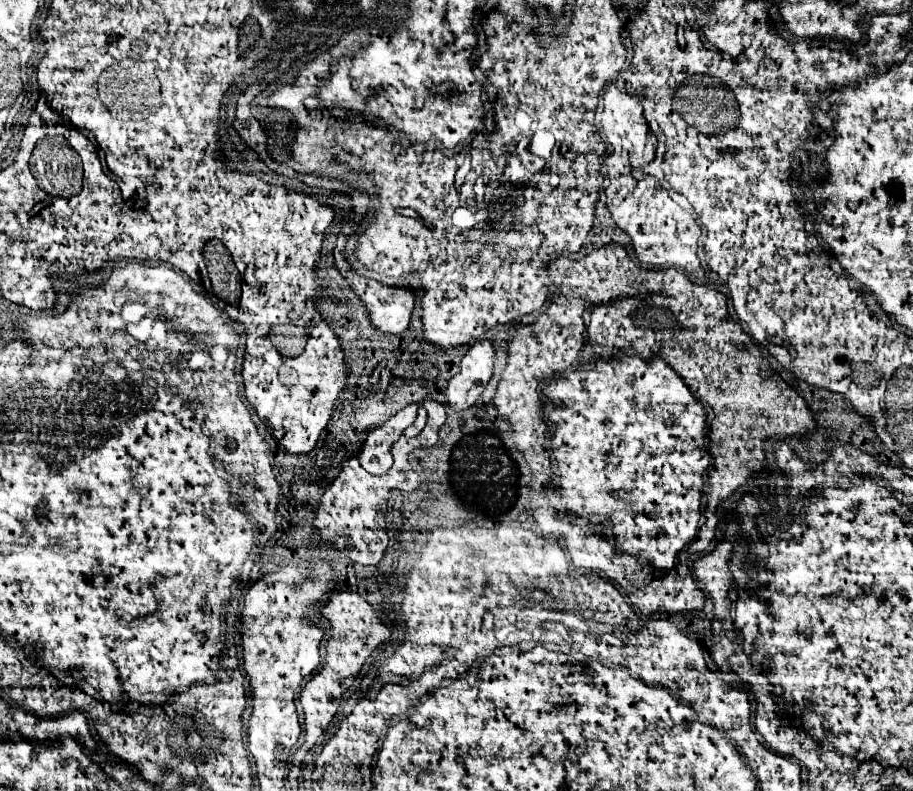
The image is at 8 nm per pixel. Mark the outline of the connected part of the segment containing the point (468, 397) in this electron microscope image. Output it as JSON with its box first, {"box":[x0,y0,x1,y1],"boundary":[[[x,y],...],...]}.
{"box":[447,341,495,411],"boundary":[[[475,341],[465,357],[461,359],[461,369],[451,377],[447,387],[447,403],[455,411],[465,411],[475,405],[483,389],[493,375],[495,349],[491,341]]]}

